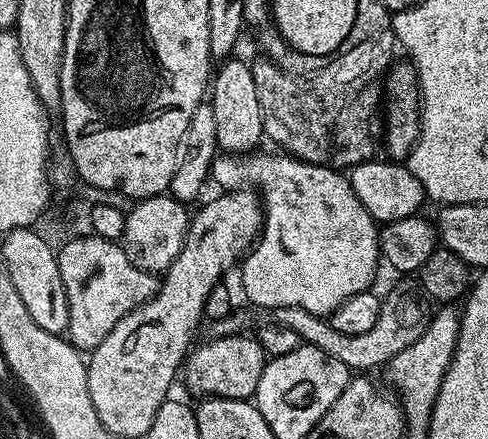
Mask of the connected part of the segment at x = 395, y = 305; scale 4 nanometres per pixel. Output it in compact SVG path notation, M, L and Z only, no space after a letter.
M402 286L397 291L389 293L382 301L380 318L376 318L376 326L372 326L372 330L367 330L364 334L336 334L336 330L332 330L329 319L308 314L308 310L300 310L300 306L273 309L272 320L273 323L284 326L288 330L296 330L299 341L316 346L324 350L324 354L332 354L332 358L340 358L344 366L366 374L371 371L369 368L378 368L381 364L382 367L389 365L390 360L396 358L396 354L400 354L400 350L412 346L412 342L416 342L416 338L420 338L420 334L426 332L428 311L426 312L425 306L422 305L423 297L415 292Z

